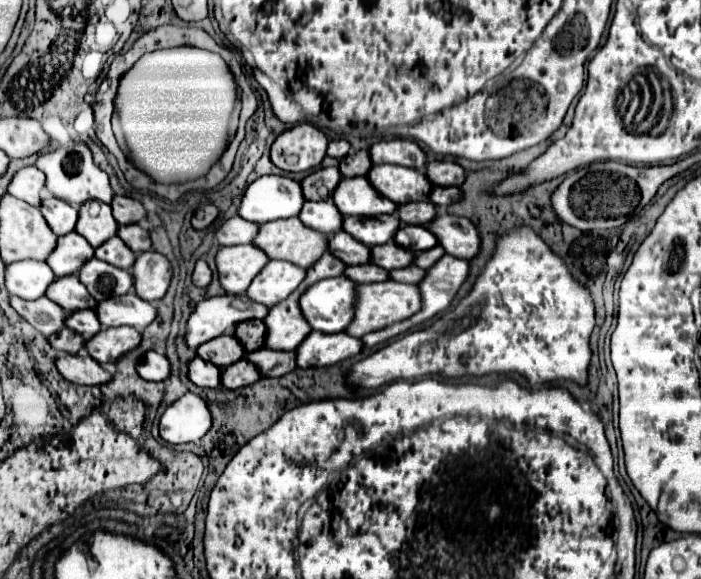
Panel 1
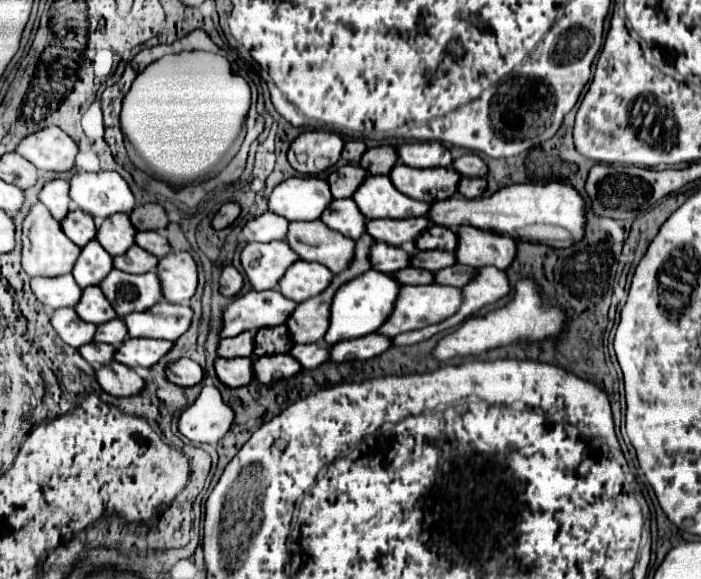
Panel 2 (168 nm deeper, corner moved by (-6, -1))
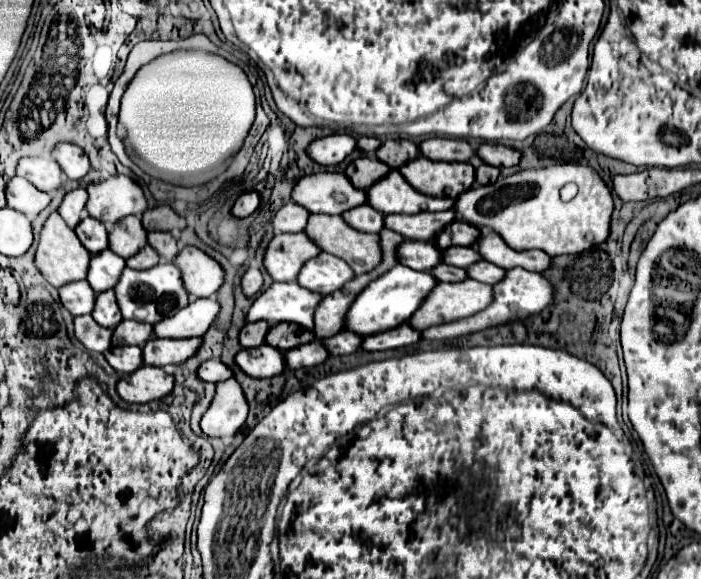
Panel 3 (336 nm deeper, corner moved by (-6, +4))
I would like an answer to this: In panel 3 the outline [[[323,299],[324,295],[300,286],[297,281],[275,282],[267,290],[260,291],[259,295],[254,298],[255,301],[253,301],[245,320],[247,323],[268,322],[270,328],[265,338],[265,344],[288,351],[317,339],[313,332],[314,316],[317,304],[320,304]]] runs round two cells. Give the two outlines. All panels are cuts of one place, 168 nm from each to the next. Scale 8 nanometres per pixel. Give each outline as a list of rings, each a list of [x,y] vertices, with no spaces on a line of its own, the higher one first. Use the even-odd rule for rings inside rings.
[[[297,281],[275,282],[254,298],[245,320],[266,321],[270,327],[288,322],[313,330],[315,310],[323,299],[324,295],[300,286]]]
[[[281,322],[281,324],[276,324],[276,326],[269,328],[265,344],[288,351],[316,339],[313,330],[303,328],[299,324]]]

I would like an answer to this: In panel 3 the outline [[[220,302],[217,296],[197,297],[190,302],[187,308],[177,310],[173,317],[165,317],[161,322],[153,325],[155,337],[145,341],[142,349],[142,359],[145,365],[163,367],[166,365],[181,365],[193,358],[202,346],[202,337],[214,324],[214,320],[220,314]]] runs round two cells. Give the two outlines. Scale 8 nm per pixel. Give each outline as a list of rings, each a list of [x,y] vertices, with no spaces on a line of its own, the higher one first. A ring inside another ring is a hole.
[[[217,296],[197,297],[187,308],[177,310],[173,317],[165,317],[153,325],[155,337],[185,339],[204,337],[220,314]]]
[[[152,337],[145,341],[142,349],[142,359],[145,365],[163,367],[166,365],[181,365],[193,358],[202,346],[202,337],[169,339]]]

